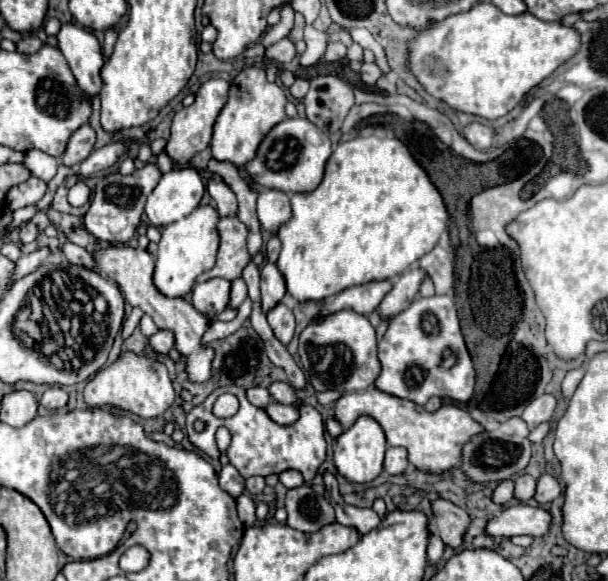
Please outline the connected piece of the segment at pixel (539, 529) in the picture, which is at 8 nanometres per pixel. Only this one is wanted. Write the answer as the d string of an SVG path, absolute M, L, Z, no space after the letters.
M518 504L504 508L498 516L494 516L488 522L486 532L490 536L508 536L508 538L520 534L544 536L550 528L550 522L552 522L550 512L542 508L532 508L528 504Z

